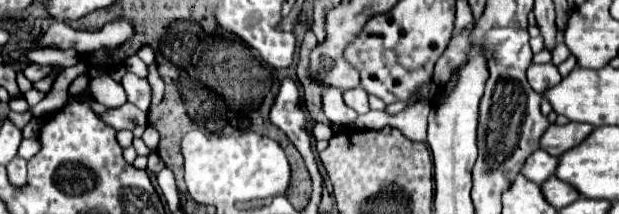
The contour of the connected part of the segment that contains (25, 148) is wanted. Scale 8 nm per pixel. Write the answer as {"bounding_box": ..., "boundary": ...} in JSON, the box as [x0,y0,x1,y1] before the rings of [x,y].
{"bounding_box":[18,140,40,160],"boundary":[[[22,140],[22,144],[20,144],[20,148],[18,148],[18,156],[20,158],[24,158],[24,160],[30,160],[36,152],[40,150],[40,144],[38,144],[38,140]]]}

